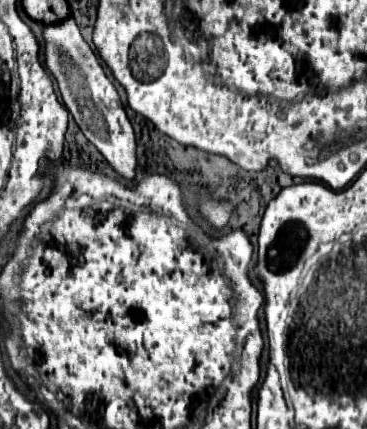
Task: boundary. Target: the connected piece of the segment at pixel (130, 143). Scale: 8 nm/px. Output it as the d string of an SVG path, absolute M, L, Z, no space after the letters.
M72 18L42 26L44 40L46 40L46 68L56 78L64 106L84 132L84 136L98 148L98 152L106 158L106 162L126 180L134 180L136 176L136 136L132 130L132 124L124 112L124 106L120 102L120 96L100 66L99 58L96 58L94 50L86 44L82 38L76 22Z

